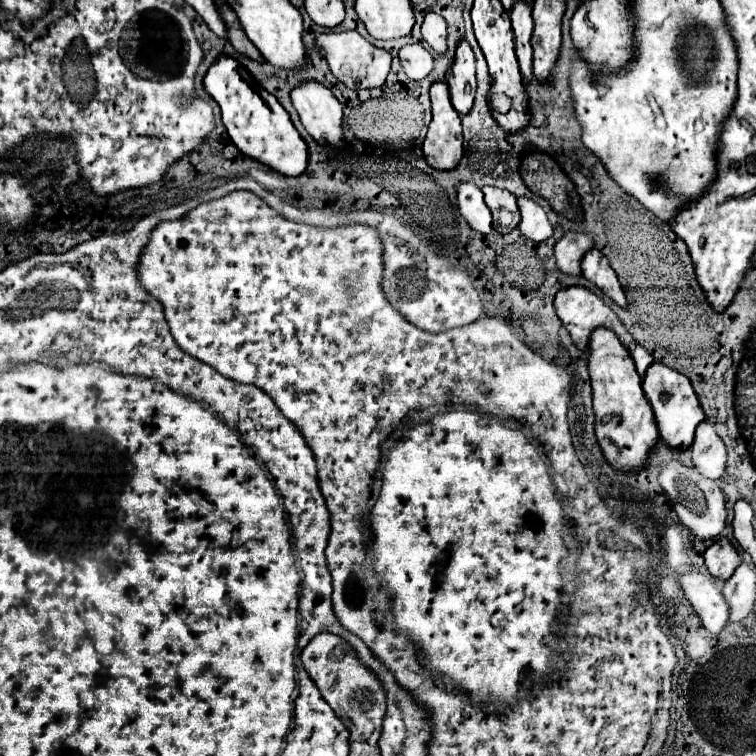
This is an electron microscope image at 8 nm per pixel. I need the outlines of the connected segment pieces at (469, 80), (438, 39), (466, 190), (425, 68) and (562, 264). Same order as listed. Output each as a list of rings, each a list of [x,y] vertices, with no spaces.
[[[466,39],[458,41],[454,63],[446,71],[446,83],[450,87],[452,105],[458,113],[468,113],[476,93],[476,77],[474,77],[474,53]]]
[[[426,13],[422,23],[424,41],[438,53],[446,51],[446,21],[436,13]]]
[[[458,183],[458,209],[462,217],[468,221],[468,225],[480,233],[492,231],[492,215],[488,205],[484,203],[482,191],[472,183]]]
[[[420,43],[404,45],[398,51],[398,59],[400,59],[400,65],[402,65],[406,77],[412,81],[424,79],[432,71],[432,65],[434,65],[432,55]]]
[[[568,231],[554,247],[556,265],[560,271],[580,275],[580,261],[588,249],[594,247],[594,237],[584,231]]]

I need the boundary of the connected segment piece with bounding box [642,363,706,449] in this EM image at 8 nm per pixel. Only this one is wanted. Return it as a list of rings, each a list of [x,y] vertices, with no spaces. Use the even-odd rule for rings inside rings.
[[[652,363],[644,375],[644,381],[642,381],[642,389],[646,393],[646,399],[650,401],[652,409],[654,409],[654,417],[656,417],[656,423],[658,423],[658,431],[660,431],[660,437],[670,445],[670,447],[688,447],[694,439],[694,429],[698,427],[700,421],[706,419],[700,403],[698,403],[698,395],[694,393],[688,377],[684,377],[682,373],[662,365],[662,363]],[[662,391],[668,391],[672,397],[670,401],[662,401],[660,399],[660,393]]]

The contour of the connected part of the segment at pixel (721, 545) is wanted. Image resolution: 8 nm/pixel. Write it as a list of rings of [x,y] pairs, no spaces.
[[[720,537],[716,539],[704,553],[704,559],[706,559],[706,567],[708,571],[718,577],[718,579],[728,579],[734,569],[742,563],[742,557],[740,553],[734,549],[734,545],[726,539],[726,537]]]

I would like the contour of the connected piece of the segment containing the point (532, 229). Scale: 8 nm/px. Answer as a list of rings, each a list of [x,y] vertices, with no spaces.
[[[520,197],[518,199],[518,209],[520,209],[520,231],[524,237],[540,243],[552,235],[552,225],[546,217],[546,211],[532,199]]]

